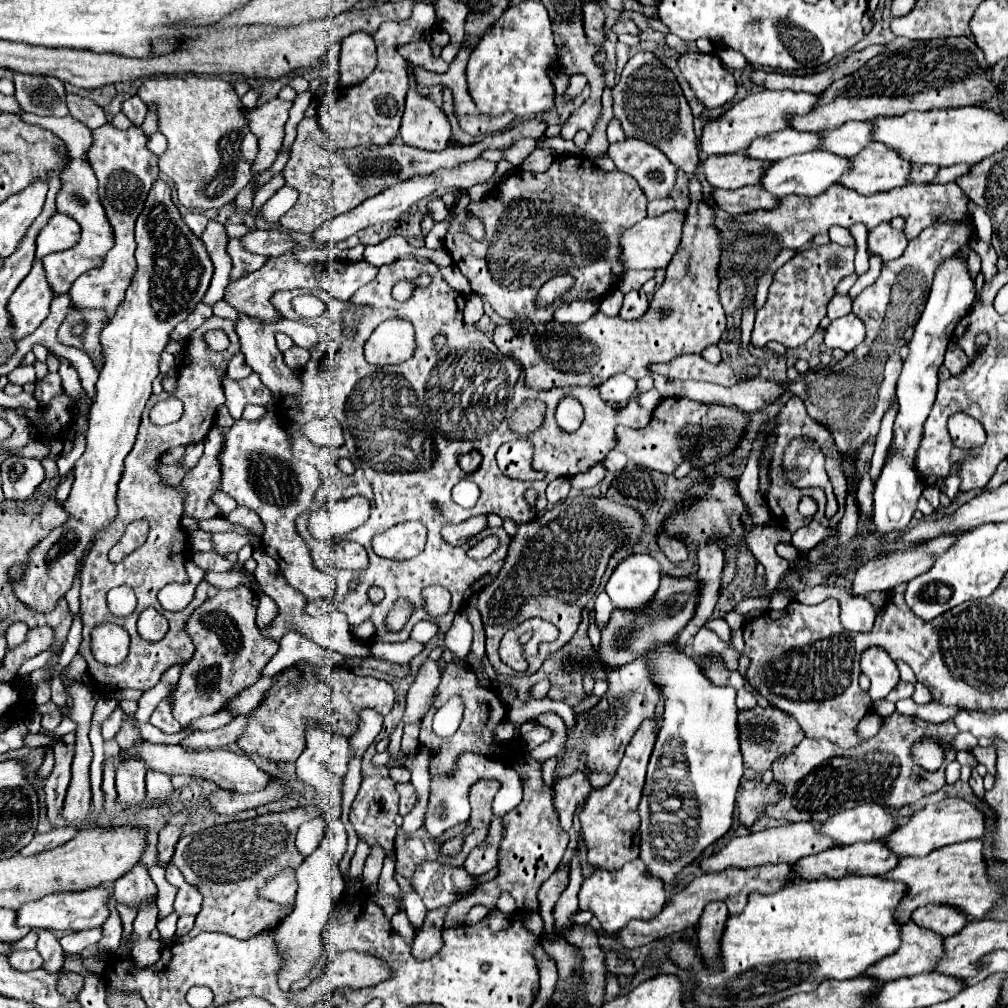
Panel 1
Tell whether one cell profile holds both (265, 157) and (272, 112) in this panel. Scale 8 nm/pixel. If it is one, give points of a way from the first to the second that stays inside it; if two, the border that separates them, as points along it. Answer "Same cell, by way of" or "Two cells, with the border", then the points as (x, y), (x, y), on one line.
Same cell, by way of (270, 134)

